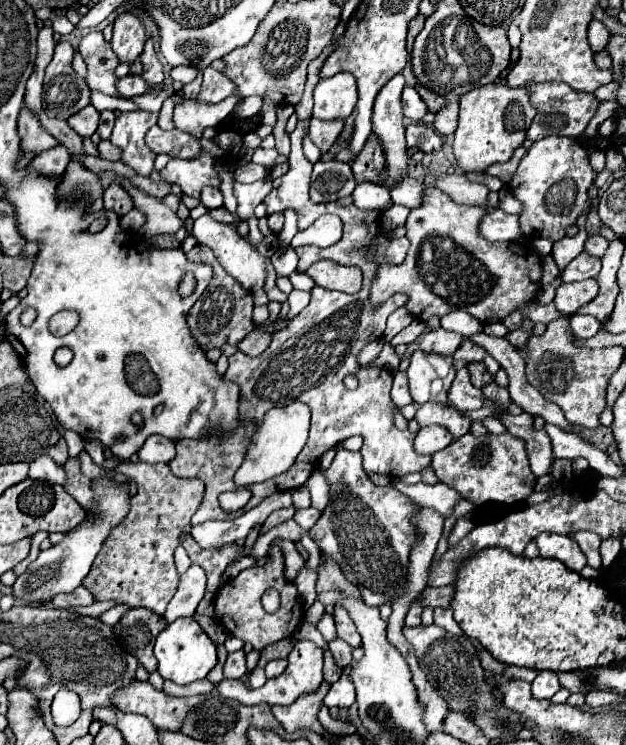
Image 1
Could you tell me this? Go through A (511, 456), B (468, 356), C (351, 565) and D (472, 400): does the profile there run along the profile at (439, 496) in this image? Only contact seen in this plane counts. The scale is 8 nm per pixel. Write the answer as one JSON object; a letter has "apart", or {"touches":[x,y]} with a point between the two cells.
{"A":{"touches":[453,489]},"B":"apart","C":{"touches":[405,495]},"D":"apart"}

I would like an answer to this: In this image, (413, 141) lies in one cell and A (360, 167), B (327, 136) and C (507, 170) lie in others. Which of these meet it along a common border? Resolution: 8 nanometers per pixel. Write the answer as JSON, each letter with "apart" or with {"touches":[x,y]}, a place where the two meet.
{"A":"apart","B":"apart","C":"apart"}

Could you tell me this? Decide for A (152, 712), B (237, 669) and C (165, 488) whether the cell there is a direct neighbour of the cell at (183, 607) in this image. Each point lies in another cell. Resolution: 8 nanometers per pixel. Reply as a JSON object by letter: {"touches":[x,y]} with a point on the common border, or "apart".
{"A":"apart","B":"apart","C":{"touches":[173,595]}}

